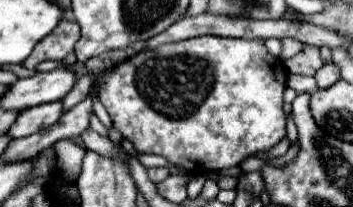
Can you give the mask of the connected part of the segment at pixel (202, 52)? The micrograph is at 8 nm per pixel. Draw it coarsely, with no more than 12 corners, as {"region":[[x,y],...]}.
{"region":[[197,36],[101,72],[141,154],[239,166],[285,136],[263,40]]}

